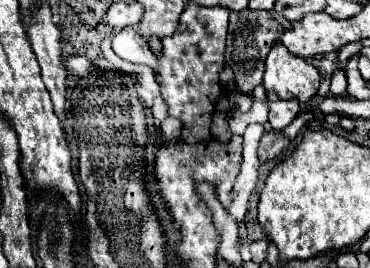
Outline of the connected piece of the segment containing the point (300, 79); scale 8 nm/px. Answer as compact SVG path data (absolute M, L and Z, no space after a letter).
M275 43L265 61L263 85L269 101L277 99L299 99L301 103L311 101L317 95L321 75L305 59L289 55L283 43Z

